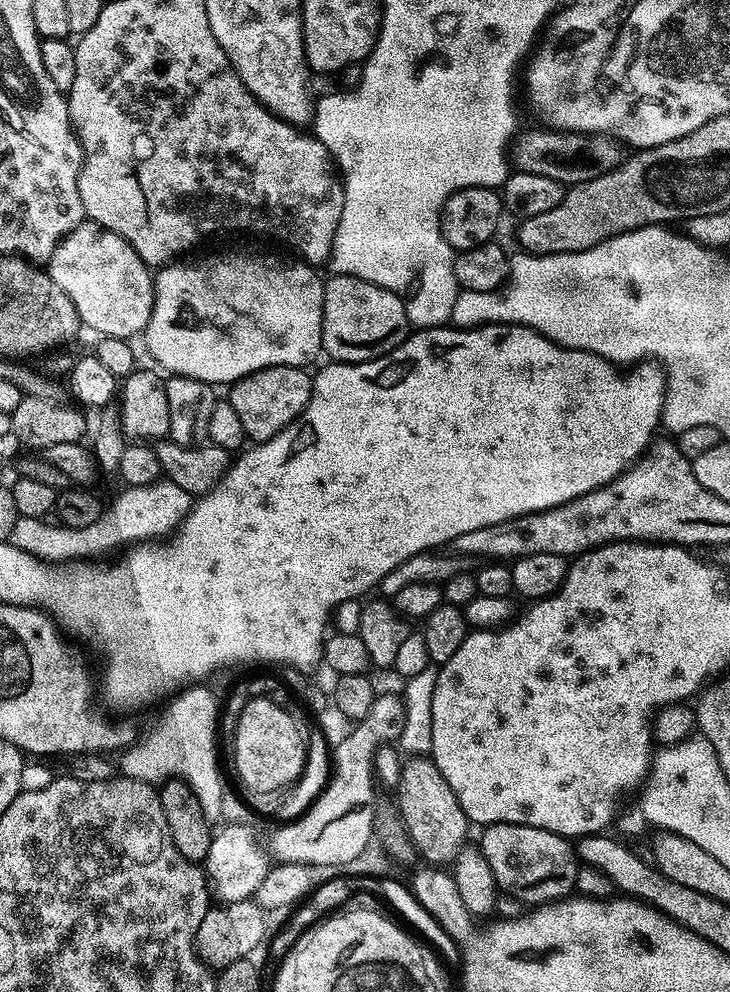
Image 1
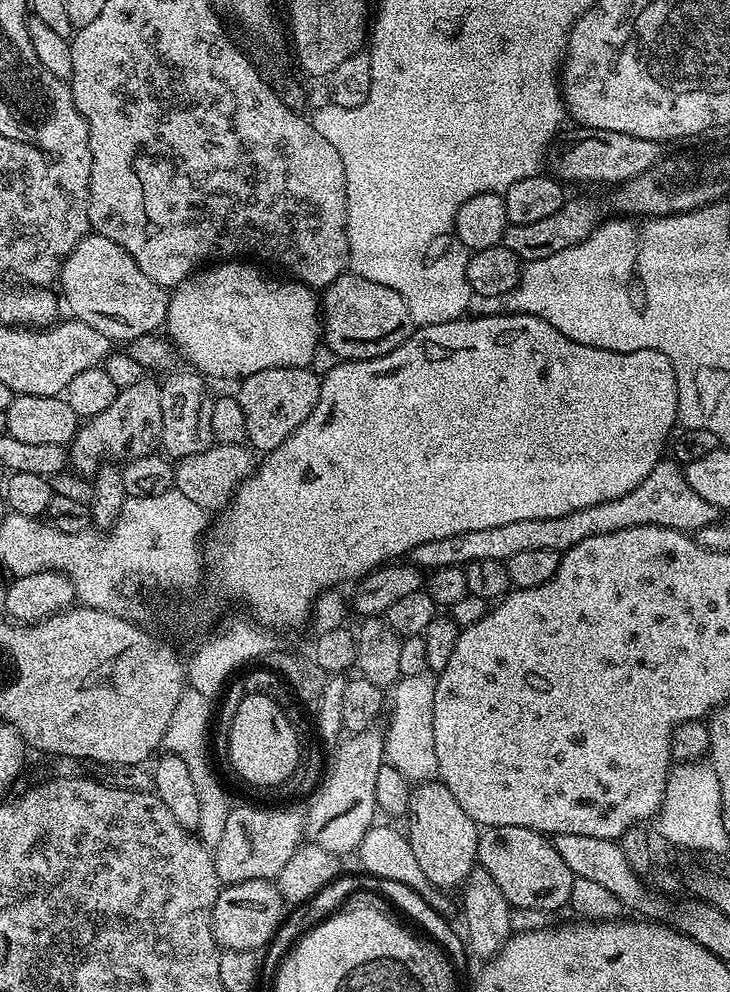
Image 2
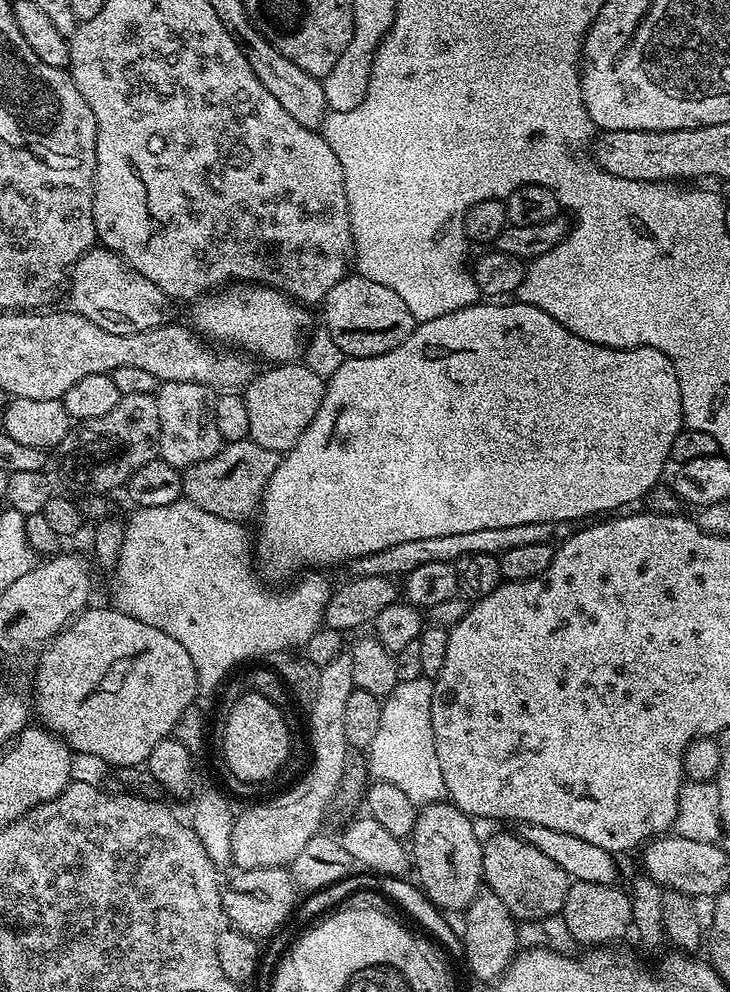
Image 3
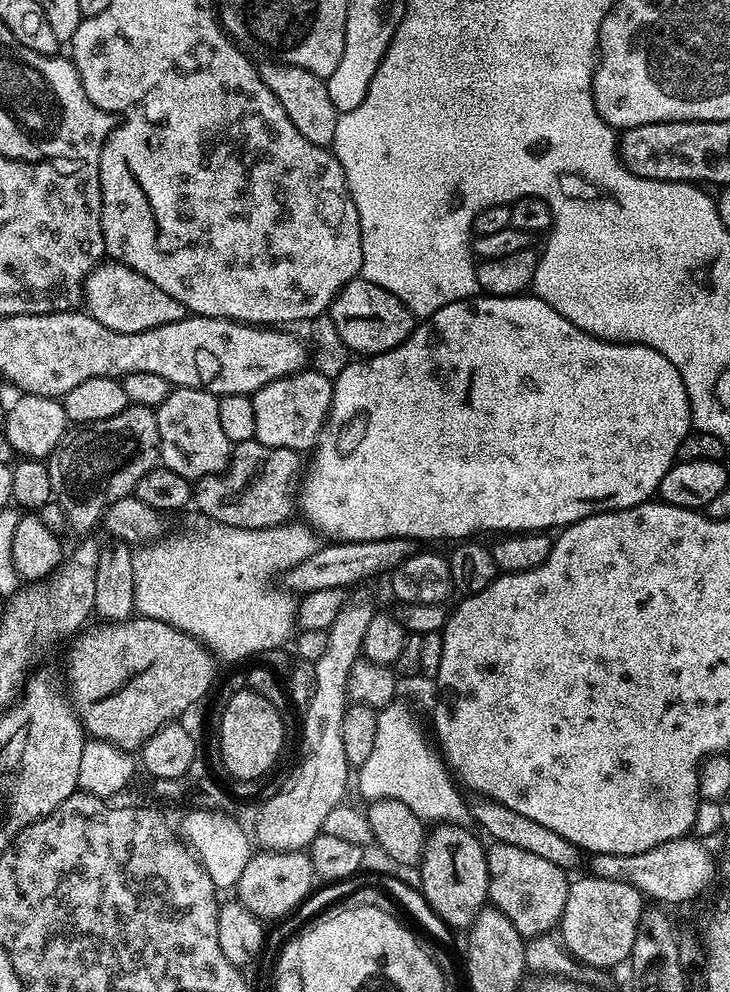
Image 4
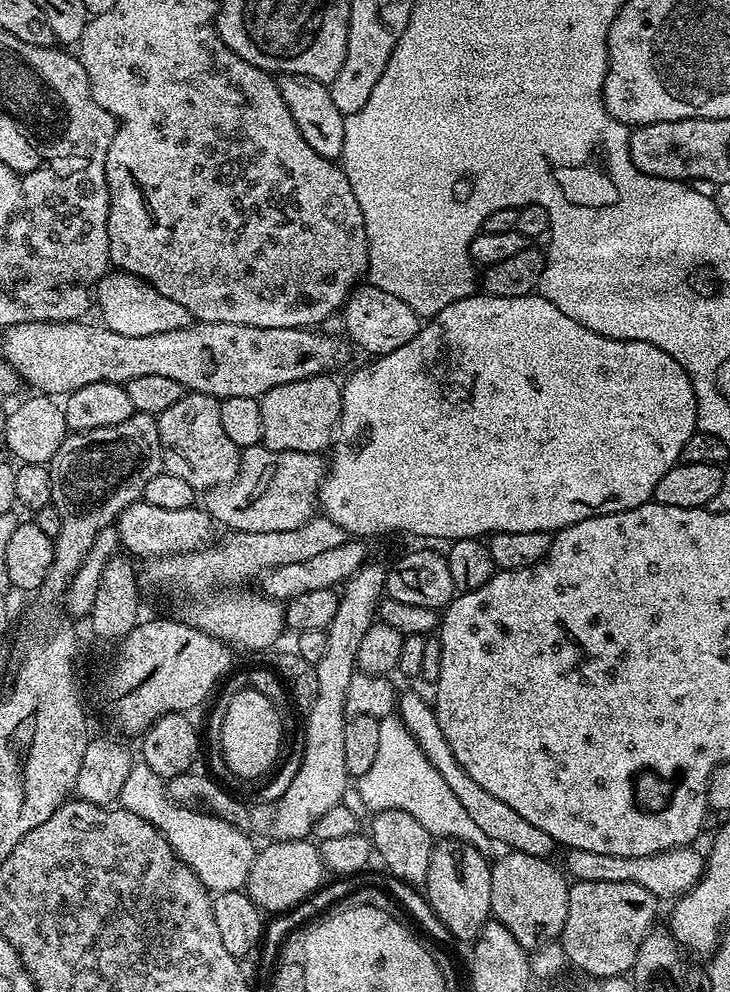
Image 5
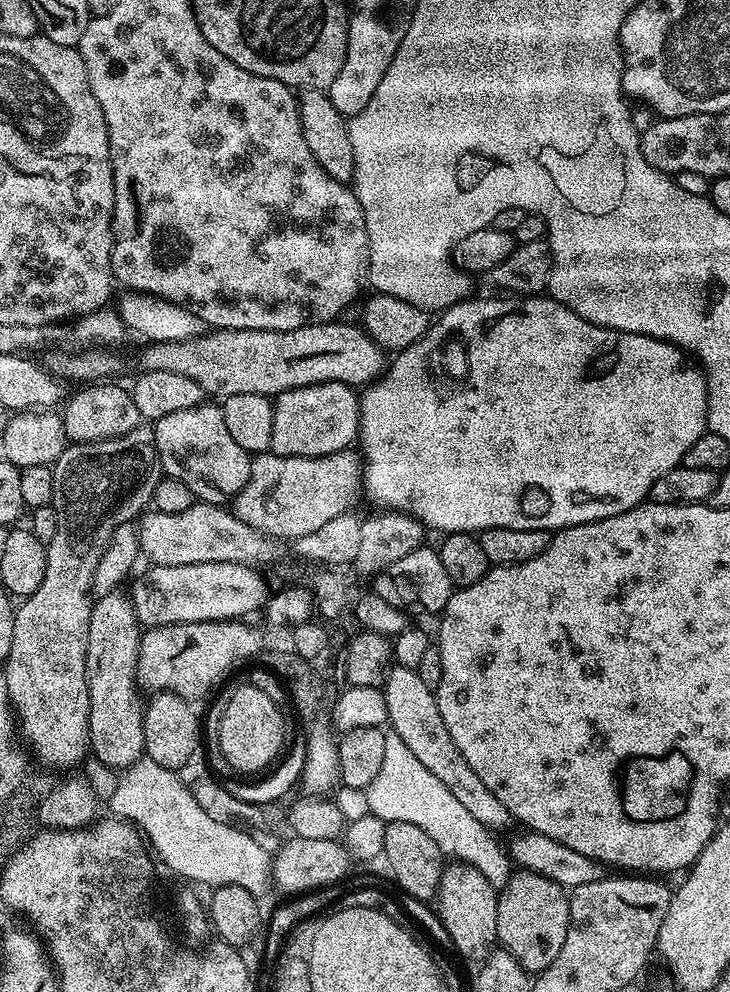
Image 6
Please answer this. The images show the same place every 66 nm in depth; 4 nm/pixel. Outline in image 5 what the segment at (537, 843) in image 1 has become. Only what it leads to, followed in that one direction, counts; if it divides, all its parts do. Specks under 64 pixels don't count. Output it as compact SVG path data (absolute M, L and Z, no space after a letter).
M511 850L503 853L500 861L492 864L492 877L490 878L490 906L492 916L499 921L525 950L539 948L540 945L555 941L564 931L566 910L568 909L568 889L570 880L559 867L555 868L551 859L534 854L522 854Z

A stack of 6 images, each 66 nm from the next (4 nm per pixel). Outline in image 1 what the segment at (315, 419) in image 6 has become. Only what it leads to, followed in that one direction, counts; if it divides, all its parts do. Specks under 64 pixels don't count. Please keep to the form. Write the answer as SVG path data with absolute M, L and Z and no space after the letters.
M272 365L242 377L227 389L226 399L234 406L249 441L266 442L300 417L312 397L313 377L306 373L303 367Z

